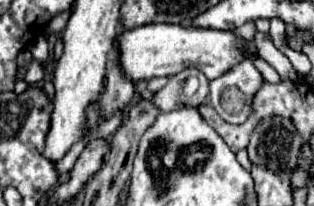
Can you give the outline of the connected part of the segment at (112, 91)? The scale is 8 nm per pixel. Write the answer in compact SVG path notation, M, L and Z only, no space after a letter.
M115 41L107 59L107 87L101 95L103 119L107 119L117 109L125 109L133 101L133 97L135 97L135 85L123 75L119 63L119 45Z

